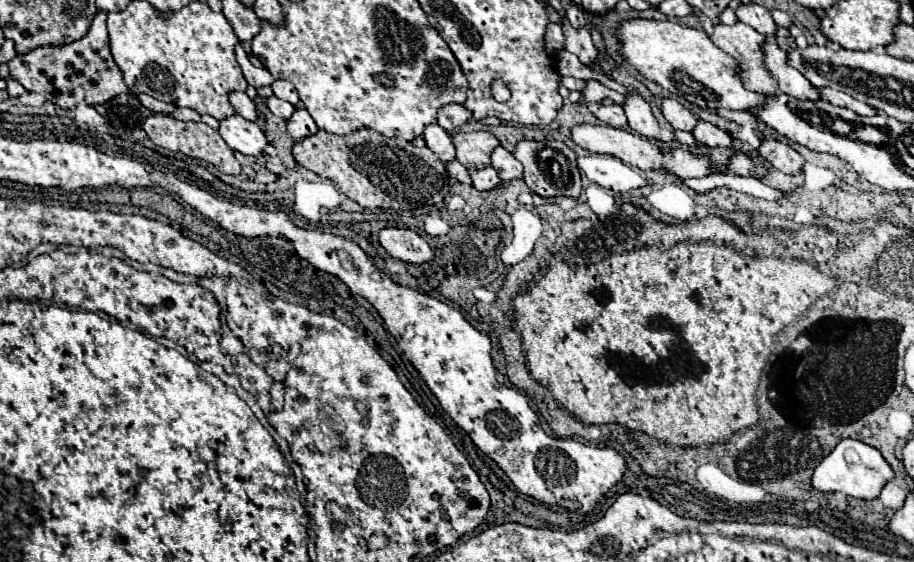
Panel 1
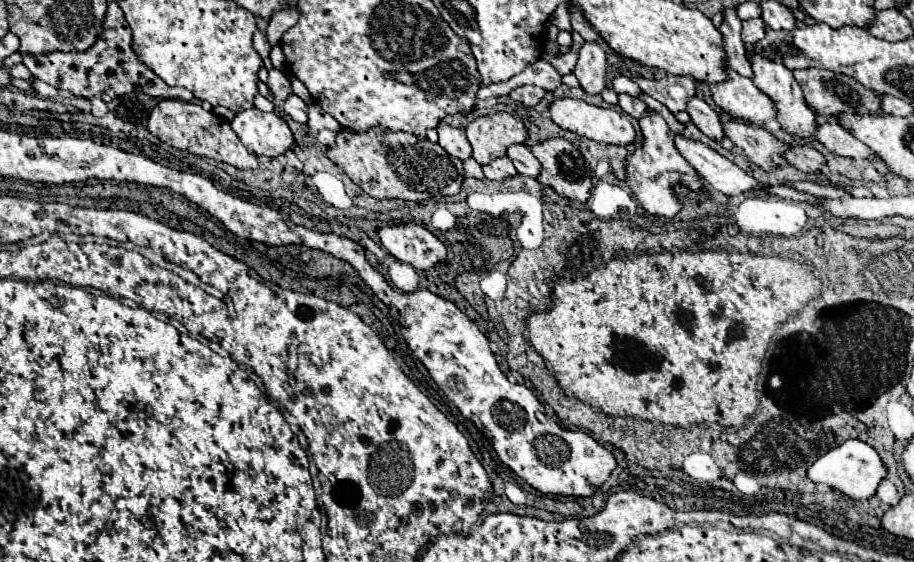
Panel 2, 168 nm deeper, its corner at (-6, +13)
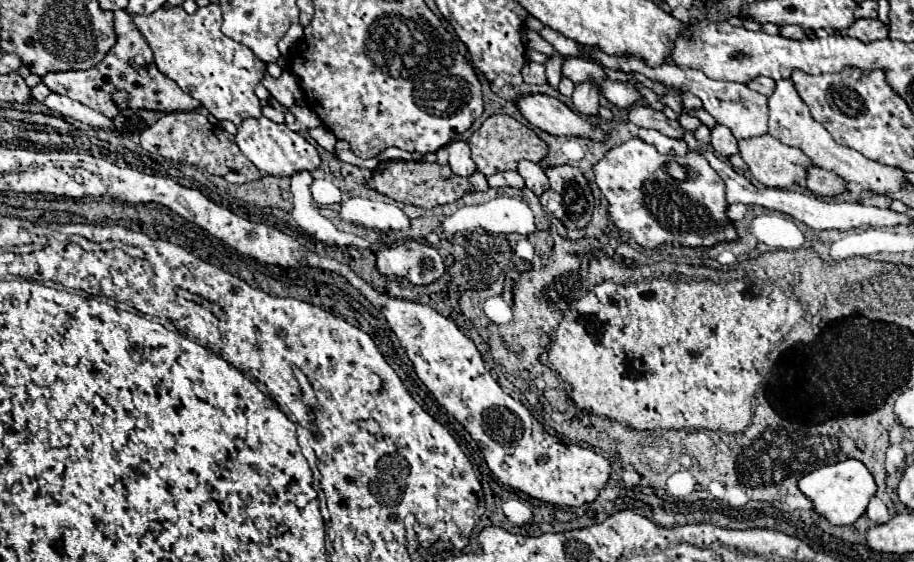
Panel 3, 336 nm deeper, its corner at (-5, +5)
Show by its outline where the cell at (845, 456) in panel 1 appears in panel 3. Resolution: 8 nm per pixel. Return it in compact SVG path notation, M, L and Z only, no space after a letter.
M847 458L837 464L829 464L805 474L799 480L799 490L813 500L815 510L823 514L831 524L853 524L865 510L871 496L877 490L877 484L867 470L867 466L855 458Z

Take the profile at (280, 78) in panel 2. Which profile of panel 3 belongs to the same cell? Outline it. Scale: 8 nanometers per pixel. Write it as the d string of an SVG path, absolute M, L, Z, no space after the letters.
M293 104L293 106L289 106L287 110L289 110L291 114L295 114L295 118L297 118L297 122L295 122L295 128L297 128L297 130L309 130L309 128L321 126L319 116L315 116L309 108L301 108L301 106Z

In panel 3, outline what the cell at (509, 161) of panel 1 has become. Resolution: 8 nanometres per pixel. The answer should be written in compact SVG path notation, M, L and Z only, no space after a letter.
M521 160L519 166L517 166L517 172L523 176L525 186L529 190L533 190L537 196L541 196L547 190L549 180L547 180L547 176L545 176L545 172L543 172L543 168L539 164L529 162L529 160Z

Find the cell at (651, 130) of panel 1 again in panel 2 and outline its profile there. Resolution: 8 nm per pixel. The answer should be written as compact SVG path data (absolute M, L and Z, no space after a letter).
M654 112L640 118L640 132L642 132L642 144L626 158L626 182L632 188L632 196L646 210L646 214L658 216L658 218L674 218L682 210L678 190L682 188L682 190L700 194L706 190L706 182L676 152L676 148L670 142L668 124L660 114Z

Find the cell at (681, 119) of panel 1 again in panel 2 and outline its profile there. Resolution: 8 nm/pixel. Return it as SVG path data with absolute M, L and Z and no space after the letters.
M692 98L688 102L686 112L690 114L692 122L712 140L720 142L724 138L724 130L722 130L722 122L720 122L720 114L710 108L702 98Z

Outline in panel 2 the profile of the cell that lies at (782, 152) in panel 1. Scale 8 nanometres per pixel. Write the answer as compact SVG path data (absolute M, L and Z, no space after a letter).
M790 146L784 154L784 158L788 160L788 164L796 166L802 172L808 174L818 174L822 172L822 168L826 166L826 158L824 154L820 154L818 150L814 150L812 146Z

